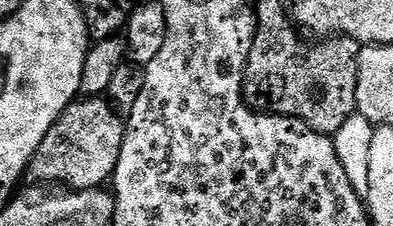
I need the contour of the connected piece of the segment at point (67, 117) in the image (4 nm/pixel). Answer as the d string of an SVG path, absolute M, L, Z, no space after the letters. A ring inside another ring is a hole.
M81 97L76 101L69 104L69 108L59 117L59 121L55 121L55 125L51 125L51 129L47 129L47 137L39 145L39 149L35 149L35 157L31 157L29 162L29 169L27 172L28 182L33 185L49 185L45 183L57 183L53 185L60 185L62 188L70 191L86 191L87 189L93 189L95 187L104 188L106 184L112 180L115 169L119 165L119 153L123 149L123 137L125 136L125 124L126 120L122 116L118 115L117 110L113 107L113 104L109 102L105 97Z

